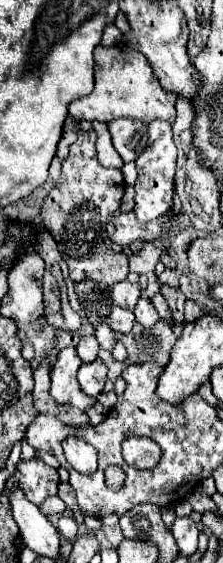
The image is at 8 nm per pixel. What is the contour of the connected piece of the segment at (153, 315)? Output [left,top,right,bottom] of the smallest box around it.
[134,297,160,327]

